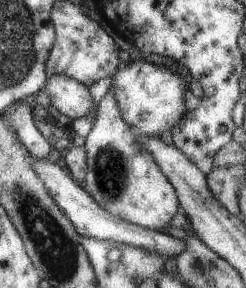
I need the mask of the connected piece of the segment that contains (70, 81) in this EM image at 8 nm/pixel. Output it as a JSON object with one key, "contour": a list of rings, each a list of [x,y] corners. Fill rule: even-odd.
{"contour":[[[56,73],[47,76],[44,90],[50,97],[51,105],[70,116],[72,121],[97,115],[97,105],[92,102],[89,88],[68,75]]]}

